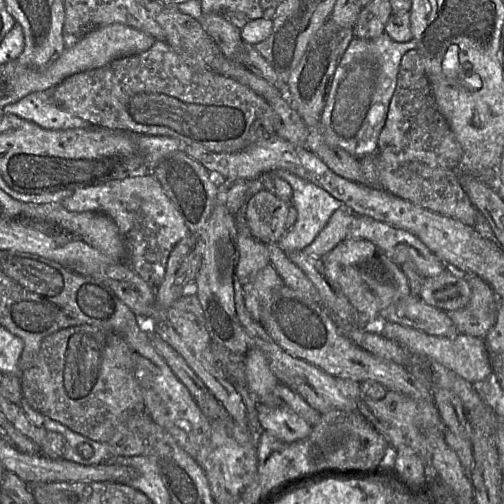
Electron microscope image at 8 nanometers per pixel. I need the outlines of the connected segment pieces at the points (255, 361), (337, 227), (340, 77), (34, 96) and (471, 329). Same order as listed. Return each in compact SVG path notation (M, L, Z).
M259 349L250 350L245 356L247 388L257 403L268 406L282 405L273 391L279 380L270 370L267 358Z
M339 208L329 219L316 239L303 249L303 252L313 257L324 257L333 250L339 242L346 239L350 226L355 218L349 208Z
M386 33L372 40L352 39L334 73L318 125L328 145L340 148L358 159L376 153L401 59L408 51L416 48L414 38L409 42L396 42Z
M54 88L31 93L19 101L5 106L4 113L11 113L29 120L42 128L66 130L93 126L88 121L60 108L53 98Z
M463 273L471 288L468 304L446 312L460 334L485 339L496 324L499 300L492 287L474 274Z

